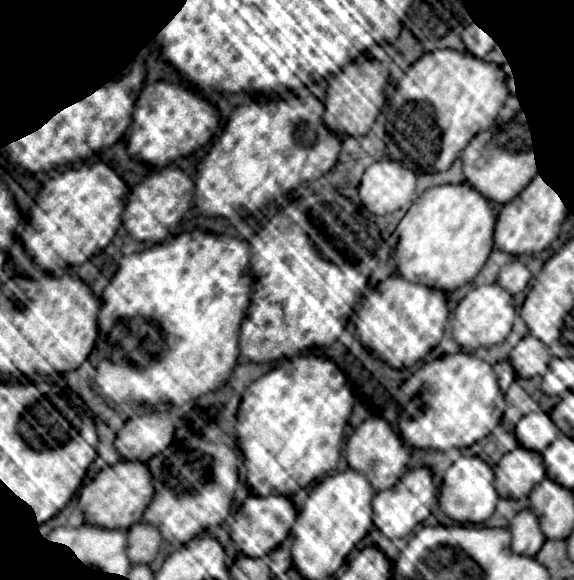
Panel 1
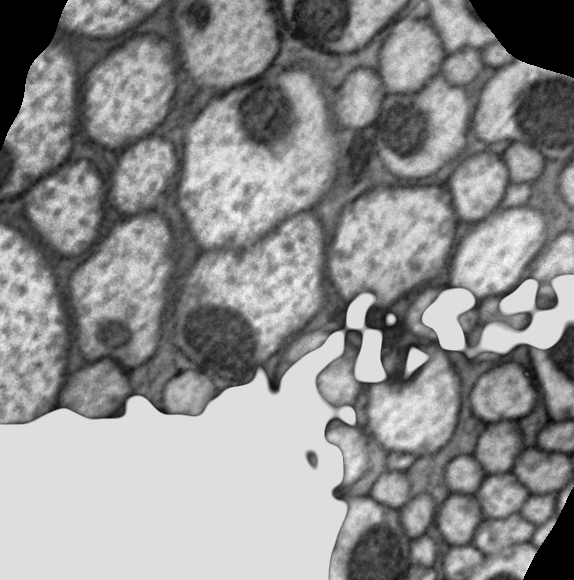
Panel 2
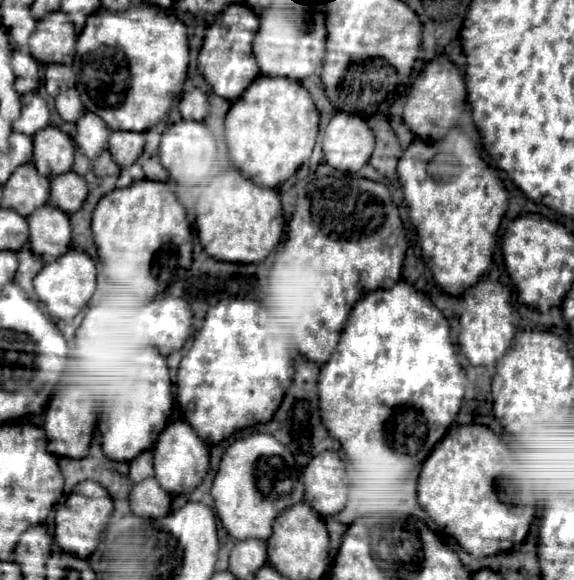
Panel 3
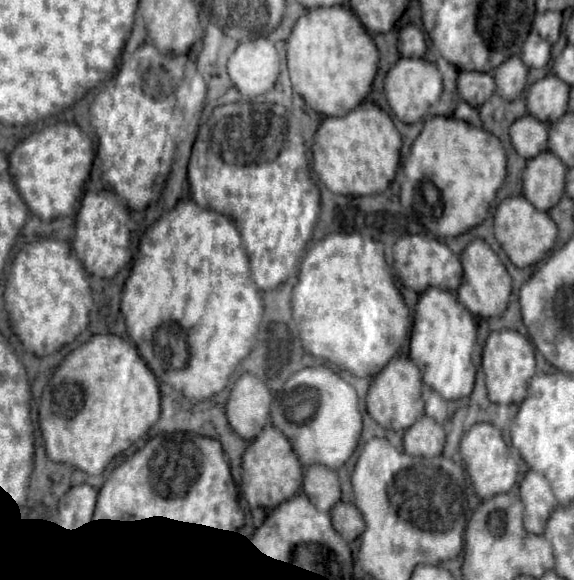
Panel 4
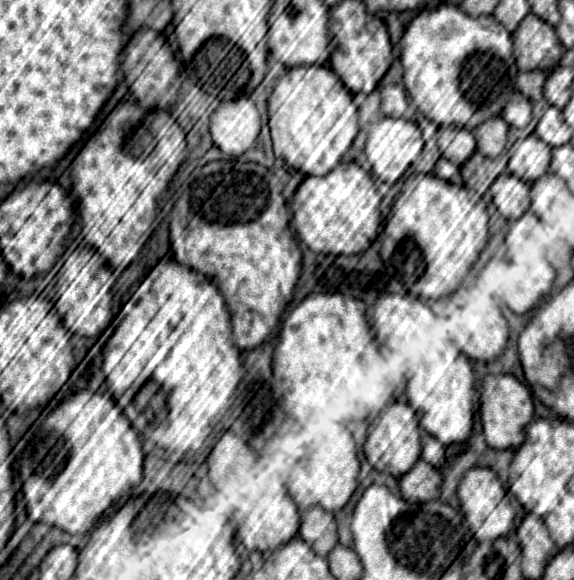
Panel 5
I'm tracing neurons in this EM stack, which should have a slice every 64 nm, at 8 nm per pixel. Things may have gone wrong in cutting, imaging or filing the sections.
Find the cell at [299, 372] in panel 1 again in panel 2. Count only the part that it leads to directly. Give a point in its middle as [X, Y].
[388, 242]

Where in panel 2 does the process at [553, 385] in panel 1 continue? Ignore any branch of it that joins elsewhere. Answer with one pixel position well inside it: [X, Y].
[416, 517]

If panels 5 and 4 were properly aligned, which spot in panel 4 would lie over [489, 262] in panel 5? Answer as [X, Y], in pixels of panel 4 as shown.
[505, 199]

